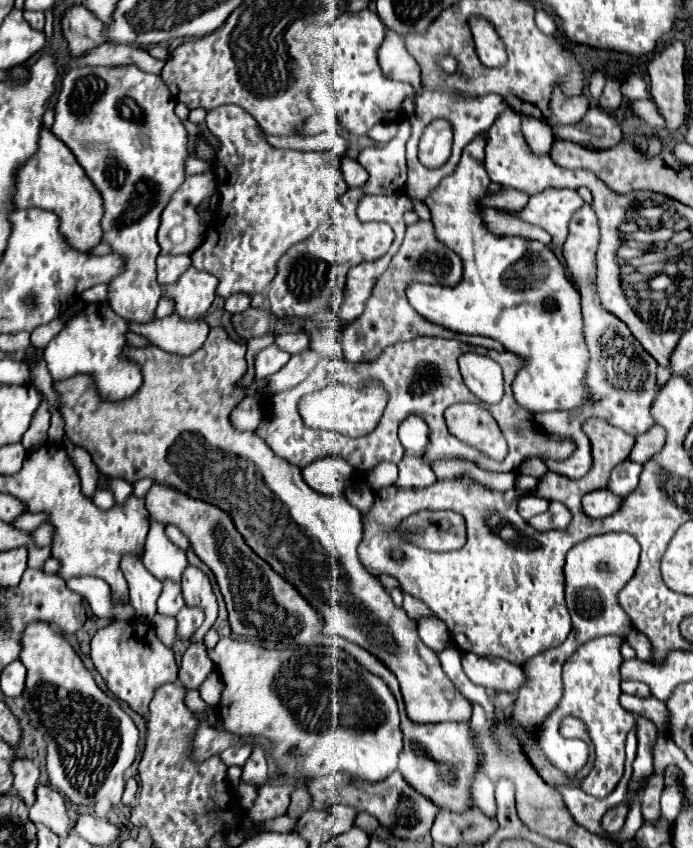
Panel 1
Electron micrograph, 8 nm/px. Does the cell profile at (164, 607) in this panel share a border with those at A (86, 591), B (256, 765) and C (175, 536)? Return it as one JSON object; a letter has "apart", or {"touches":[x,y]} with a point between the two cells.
{"A":"apart","B":"apart","C":"apart"}

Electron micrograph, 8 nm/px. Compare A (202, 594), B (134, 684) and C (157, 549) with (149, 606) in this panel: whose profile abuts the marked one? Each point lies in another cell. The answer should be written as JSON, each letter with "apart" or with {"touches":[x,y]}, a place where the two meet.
{"A":"apart","B":{"touches":[142,620]},"C":{"touches":[149,569]}}

